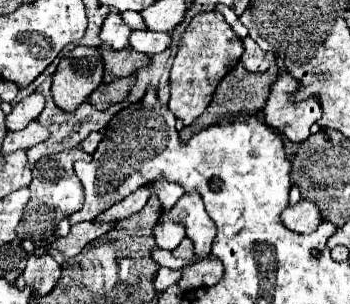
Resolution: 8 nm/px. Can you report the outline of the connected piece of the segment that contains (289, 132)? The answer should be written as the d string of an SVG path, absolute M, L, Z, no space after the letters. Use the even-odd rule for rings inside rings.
M279 71L263 109L265 123L297 143L309 137L309 127L321 117L319 97L311 95L303 101L293 99L299 87L301 83L289 71Z

